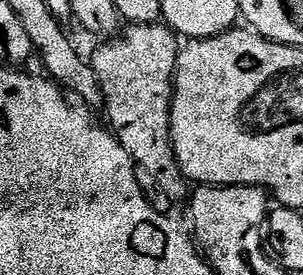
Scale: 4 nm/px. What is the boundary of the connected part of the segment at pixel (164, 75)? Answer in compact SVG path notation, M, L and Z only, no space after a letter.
M132 24L119 36L97 46L100 47L90 58L90 65L100 85L103 105L108 105L107 125L145 179L148 177L170 201L180 202L183 198L185 201L190 194L190 183L172 147L177 35L164 24Z

